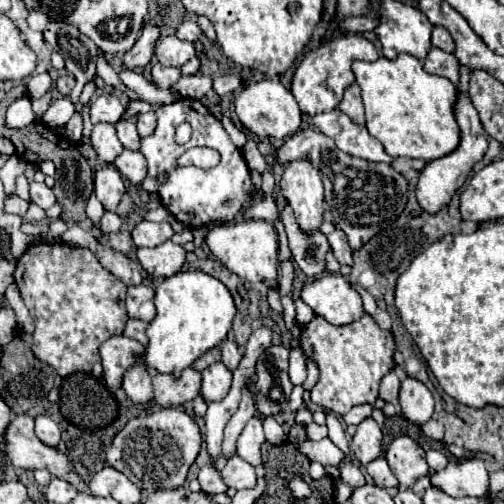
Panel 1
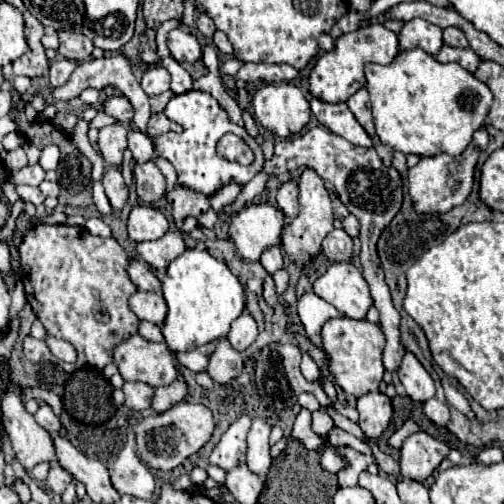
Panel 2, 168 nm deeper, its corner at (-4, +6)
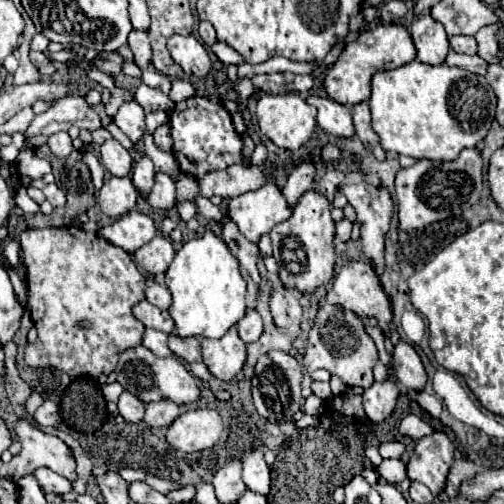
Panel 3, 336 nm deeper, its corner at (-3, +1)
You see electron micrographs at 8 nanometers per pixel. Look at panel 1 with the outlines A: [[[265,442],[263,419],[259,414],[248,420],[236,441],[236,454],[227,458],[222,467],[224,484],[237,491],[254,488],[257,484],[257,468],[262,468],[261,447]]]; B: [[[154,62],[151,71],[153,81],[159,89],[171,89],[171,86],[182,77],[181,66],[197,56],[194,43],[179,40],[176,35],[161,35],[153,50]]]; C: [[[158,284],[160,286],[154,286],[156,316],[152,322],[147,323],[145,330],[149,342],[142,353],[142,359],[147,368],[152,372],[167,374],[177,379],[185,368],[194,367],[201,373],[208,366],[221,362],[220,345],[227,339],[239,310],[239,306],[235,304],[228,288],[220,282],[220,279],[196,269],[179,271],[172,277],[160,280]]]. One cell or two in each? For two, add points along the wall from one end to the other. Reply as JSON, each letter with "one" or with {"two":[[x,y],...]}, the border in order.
{"A":{"two":[[236,454],[246,461],[256,468]]},"B":{"two":[[155,61],[164,66],[180,67]]},"C":{"two":[[219,346],[216,345],[205,351],[193,363],[193,366]]}}

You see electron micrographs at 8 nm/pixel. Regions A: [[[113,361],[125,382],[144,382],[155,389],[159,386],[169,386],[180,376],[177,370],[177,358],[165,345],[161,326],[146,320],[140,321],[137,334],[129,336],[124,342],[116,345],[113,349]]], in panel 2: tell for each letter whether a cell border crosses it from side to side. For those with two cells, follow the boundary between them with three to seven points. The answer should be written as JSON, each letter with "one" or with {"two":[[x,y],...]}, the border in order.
{"A":{"two":[[137,334],[139,333],[152,341],[163,341]]}}

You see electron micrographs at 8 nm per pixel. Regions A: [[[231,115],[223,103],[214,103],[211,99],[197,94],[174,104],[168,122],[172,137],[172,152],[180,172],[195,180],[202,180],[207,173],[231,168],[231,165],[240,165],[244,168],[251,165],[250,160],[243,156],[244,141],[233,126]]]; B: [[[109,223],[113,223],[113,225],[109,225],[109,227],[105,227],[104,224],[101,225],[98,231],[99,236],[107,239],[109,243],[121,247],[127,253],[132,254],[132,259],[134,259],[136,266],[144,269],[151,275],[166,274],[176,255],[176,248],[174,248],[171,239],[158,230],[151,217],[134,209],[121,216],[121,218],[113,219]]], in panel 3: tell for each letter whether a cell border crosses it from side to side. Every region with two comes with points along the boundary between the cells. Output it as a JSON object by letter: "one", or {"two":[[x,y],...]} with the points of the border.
{"A":"one","B":{"two":[[159,231],[154,237],[139,246],[132,254]]}}

